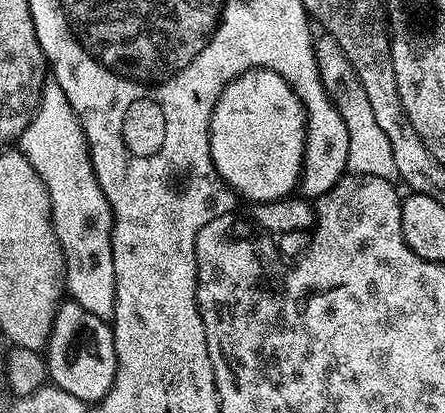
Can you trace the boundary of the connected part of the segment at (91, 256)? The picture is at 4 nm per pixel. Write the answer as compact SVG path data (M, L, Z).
M51 77L45 78L40 105L28 128L20 134L18 150L28 158L30 165L34 165L38 177L46 185L52 206L52 227L64 250L66 291L71 302L82 305L82 309L94 313L94 317L111 320L117 288L112 252L112 210L92 168L88 138L84 136L80 119L70 101L66 101L66 93L62 93Z

